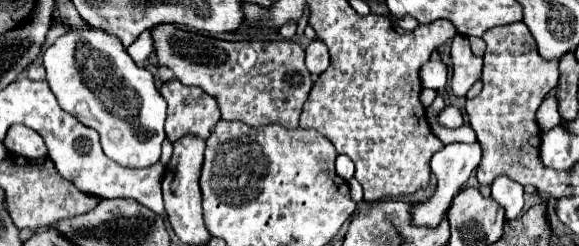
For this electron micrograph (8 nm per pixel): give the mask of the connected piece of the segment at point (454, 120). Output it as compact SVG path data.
M444 107L438 115L436 115L438 125L446 127L446 129L458 129L462 125L462 113L456 107Z

